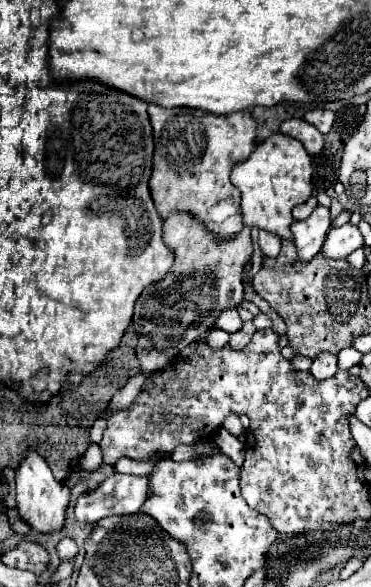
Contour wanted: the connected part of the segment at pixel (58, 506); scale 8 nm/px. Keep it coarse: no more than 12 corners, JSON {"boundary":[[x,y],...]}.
{"boundary":[[37,452],[17,470],[17,510],[41,534],[65,526],[69,488]]}

